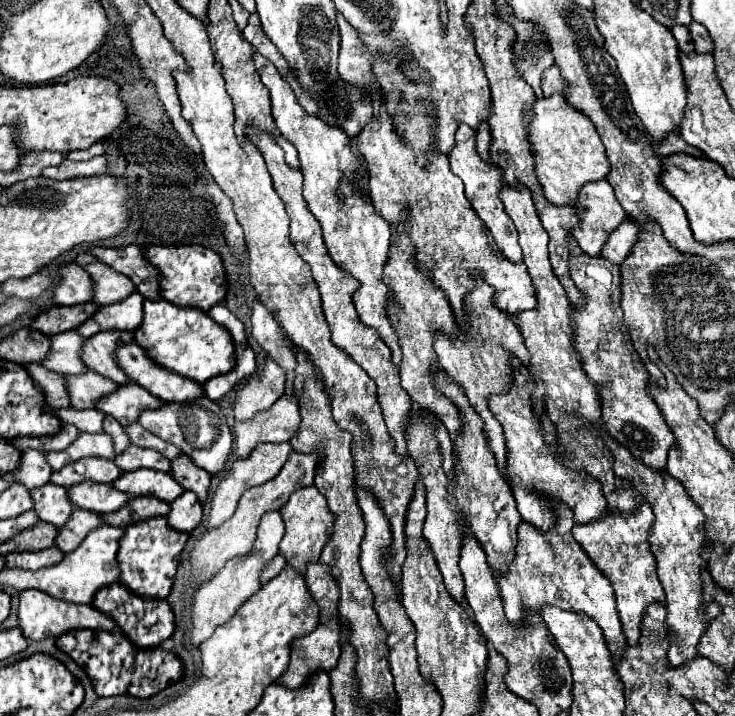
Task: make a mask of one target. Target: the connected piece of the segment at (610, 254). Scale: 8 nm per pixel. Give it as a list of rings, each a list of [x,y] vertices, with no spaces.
[[[624,220],[610,236],[608,242],[604,242],[604,250],[600,250],[600,256],[606,258],[612,264],[622,264],[624,258],[628,256],[630,248],[638,240],[638,226],[630,220]]]

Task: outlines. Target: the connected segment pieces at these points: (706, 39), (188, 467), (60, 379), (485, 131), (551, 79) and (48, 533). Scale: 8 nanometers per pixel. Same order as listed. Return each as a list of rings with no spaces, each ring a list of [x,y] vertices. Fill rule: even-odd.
[[[692,21],[689,25],[689,29],[696,52],[700,54],[706,52],[712,53],[714,50],[714,43],[710,38],[706,28],[704,28],[704,26],[701,24]]]
[[[180,454],[172,460],[172,478],[184,488],[192,490],[200,502],[204,504],[208,498],[208,486],[210,486],[210,474],[202,468],[198,468],[186,454]]]
[[[32,364],[32,366],[24,366],[24,368],[34,378],[34,384],[42,390],[46,406],[50,406],[54,410],[58,410],[58,408],[70,408],[68,394],[66,394],[66,388],[64,388],[64,376],[62,374],[56,374],[52,370],[44,368],[42,364]]]
[[[482,122],[482,124],[476,128],[476,152],[478,152],[480,158],[486,160],[486,162],[492,162],[490,144],[492,144],[490,126],[488,126],[488,122]]]
[[[550,66],[548,70],[544,70],[542,76],[542,90],[546,96],[554,94],[554,92],[564,92],[564,82],[560,80],[560,70],[556,66]]]
[[[36,522],[36,526],[16,534],[14,542],[18,544],[18,550],[36,552],[54,546],[54,538],[56,538],[56,526],[48,522]]]

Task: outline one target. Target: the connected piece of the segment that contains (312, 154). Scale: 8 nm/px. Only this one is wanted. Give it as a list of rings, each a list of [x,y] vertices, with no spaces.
[[[258,52],[254,54],[254,62],[262,82],[270,90],[272,116],[280,134],[298,148],[302,174],[304,174],[304,198],[308,202],[308,210],[316,216],[316,220],[322,226],[324,244],[332,260],[342,270],[346,270],[356,280],[360,280],[360,288],[354,292],[354,304],[356,304],[358,316],[366,326],[372,326],[378,330],[380,338],[392,350],[392,362],[398,366],[402,352],[398,346],[398,338],[386,316],[388,288],[382,282],[382,272],[384,272],[384,264],[388,260],[388,248],[390,248],[390,226],[372,210],[370,196],[368,196],[368,202],[364,202],[364,198],[346,198],[344,202],[336,198],[336,188],[340,190],[340,178],[344,178],[344,174],[352,174],[356,166],[364,166],[364,176],[368,176],[368,164],[362,158],[356,158],[356,154],[348,146],[352,138],[344,134],[344,130],[336,126],[326,126],[322,120],[318,120],[316,116],[308,116],[298,106],[290,84],[278,74],[276,66],[272,66]]]

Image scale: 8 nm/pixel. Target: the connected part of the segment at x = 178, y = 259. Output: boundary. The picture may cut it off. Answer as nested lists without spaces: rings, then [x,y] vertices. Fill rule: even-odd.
[[[148,246],[142,250],[146,260],[160,272],[160,296],[176,306],[192,306],[208,312],[226,296],[226,274],[216,252],[204,246]]]

